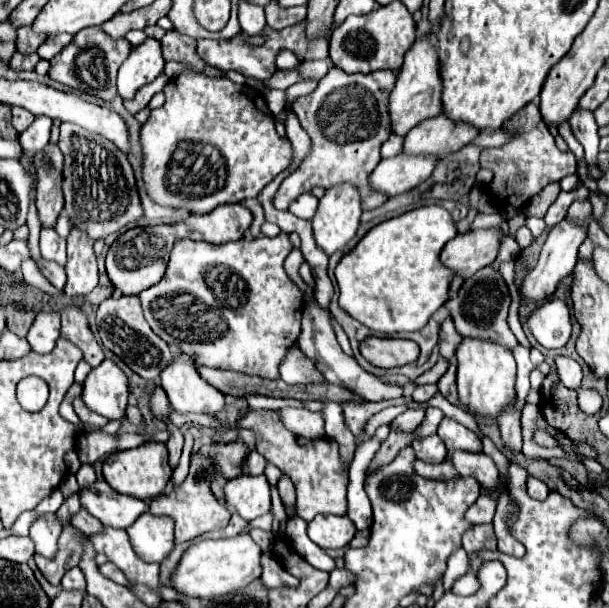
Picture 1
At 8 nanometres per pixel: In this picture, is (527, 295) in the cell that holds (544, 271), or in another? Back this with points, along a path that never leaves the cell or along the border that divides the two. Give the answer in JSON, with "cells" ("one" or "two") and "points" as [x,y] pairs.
{"cells":"one","points":[[538,285]]}

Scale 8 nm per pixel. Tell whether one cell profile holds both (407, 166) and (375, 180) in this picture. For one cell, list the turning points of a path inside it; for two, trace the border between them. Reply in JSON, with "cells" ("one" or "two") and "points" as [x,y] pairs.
{"cells":"one","points":[[402,176]]}

